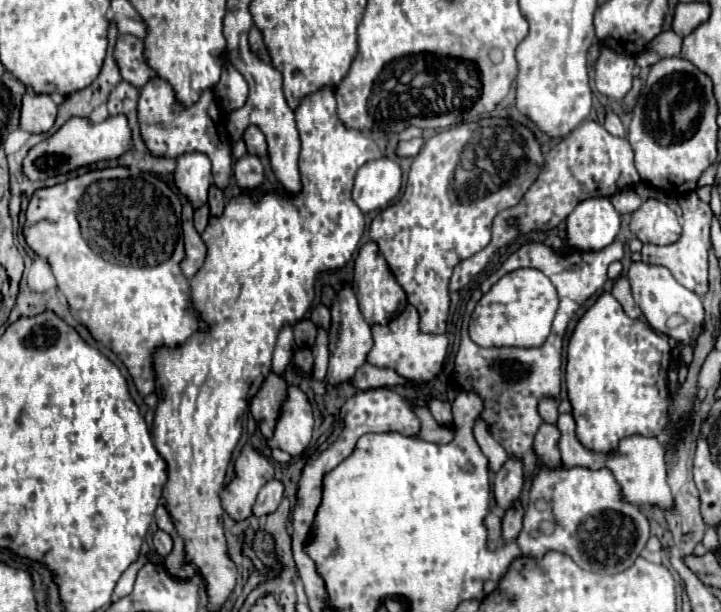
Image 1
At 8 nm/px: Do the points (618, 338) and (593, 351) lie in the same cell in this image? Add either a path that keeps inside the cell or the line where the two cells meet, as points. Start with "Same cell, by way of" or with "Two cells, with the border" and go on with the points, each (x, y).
Same cell, by way of (602, 334)

